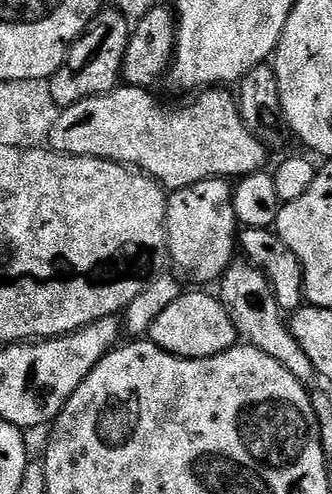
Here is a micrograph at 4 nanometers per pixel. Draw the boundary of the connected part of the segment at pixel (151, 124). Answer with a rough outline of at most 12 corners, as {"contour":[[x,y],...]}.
{"contour":[[116,87],[60,110],[48,148],[182,189],[266,168],[228,88],[164,109]]}

